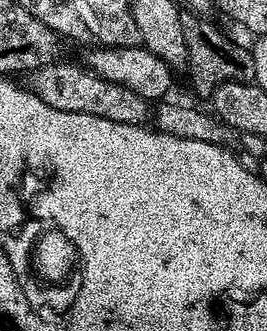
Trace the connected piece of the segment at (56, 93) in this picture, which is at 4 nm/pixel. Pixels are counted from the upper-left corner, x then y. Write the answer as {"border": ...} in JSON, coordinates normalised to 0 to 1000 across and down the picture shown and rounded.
{"border":[[[206,187],[109,221],[105,266],[142,287],[176,320],[285,344],[345,344],[360,356],[404,356],[419,369],[453,375],[532,381],[551,372],[554,308],[539,296],[524,296],[524,284],[494,284],[494,272],[479,272],[479,260],[449,260],[434,248],[404,248],[404,236],[375,236],[311,202],[303,190],[292,190],[296,196],[232,190]]]}

